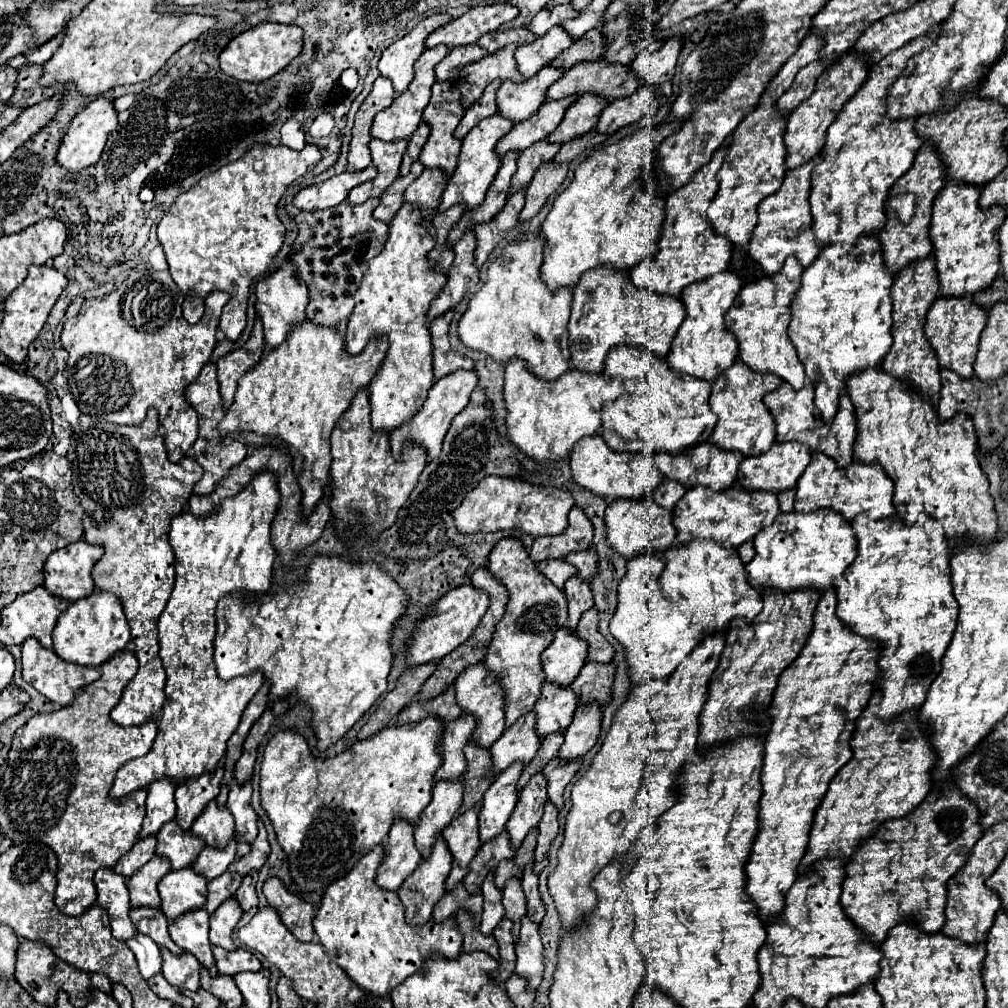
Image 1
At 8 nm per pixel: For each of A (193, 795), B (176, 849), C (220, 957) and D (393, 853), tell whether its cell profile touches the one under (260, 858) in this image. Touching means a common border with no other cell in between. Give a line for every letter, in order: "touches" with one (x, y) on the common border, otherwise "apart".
A: apart
B: apart
C: apart
D: apart

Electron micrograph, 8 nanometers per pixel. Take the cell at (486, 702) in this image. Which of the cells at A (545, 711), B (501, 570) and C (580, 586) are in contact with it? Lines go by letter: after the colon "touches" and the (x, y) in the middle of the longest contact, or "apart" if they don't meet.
A: apart
B: touches (502, 689)
C: apart

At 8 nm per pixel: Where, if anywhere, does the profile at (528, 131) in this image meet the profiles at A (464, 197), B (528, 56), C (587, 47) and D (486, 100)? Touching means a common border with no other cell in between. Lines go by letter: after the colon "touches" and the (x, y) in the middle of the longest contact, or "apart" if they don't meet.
A: touches (500, 140)
B: apart
C: apart
D: apart

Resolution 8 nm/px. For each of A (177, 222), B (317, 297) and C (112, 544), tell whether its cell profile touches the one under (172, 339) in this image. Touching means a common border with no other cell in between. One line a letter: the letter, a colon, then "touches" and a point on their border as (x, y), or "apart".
A: touches (204, 301)
B: apart
C: touches (126, 424)

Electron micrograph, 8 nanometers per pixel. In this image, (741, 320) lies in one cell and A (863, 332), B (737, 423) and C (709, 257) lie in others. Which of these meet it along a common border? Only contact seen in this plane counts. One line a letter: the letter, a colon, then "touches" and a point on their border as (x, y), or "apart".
A: touches (789, 325)
B: touches (760, 373)
C: apart

